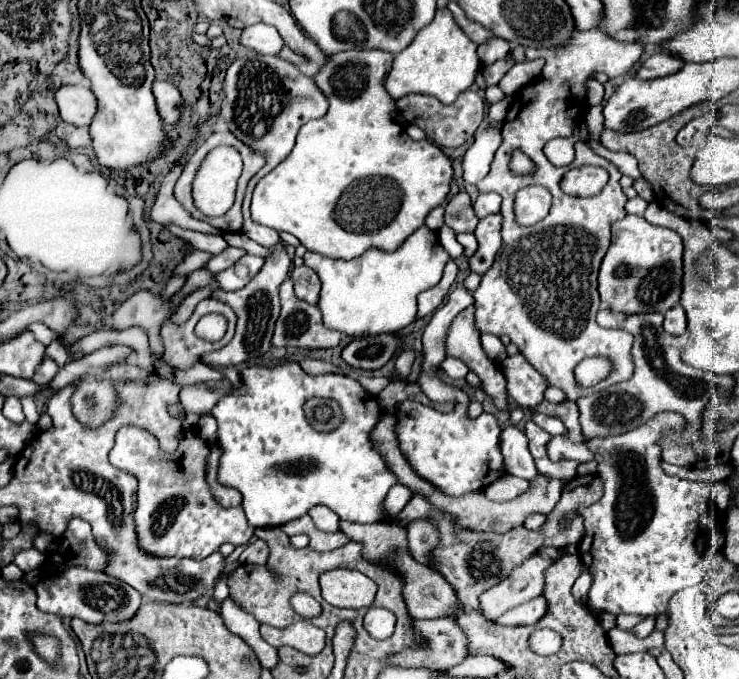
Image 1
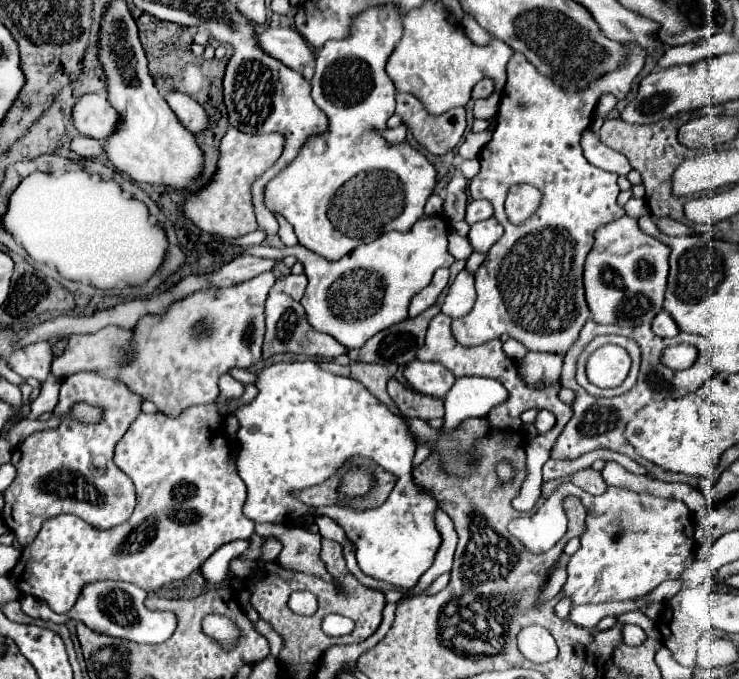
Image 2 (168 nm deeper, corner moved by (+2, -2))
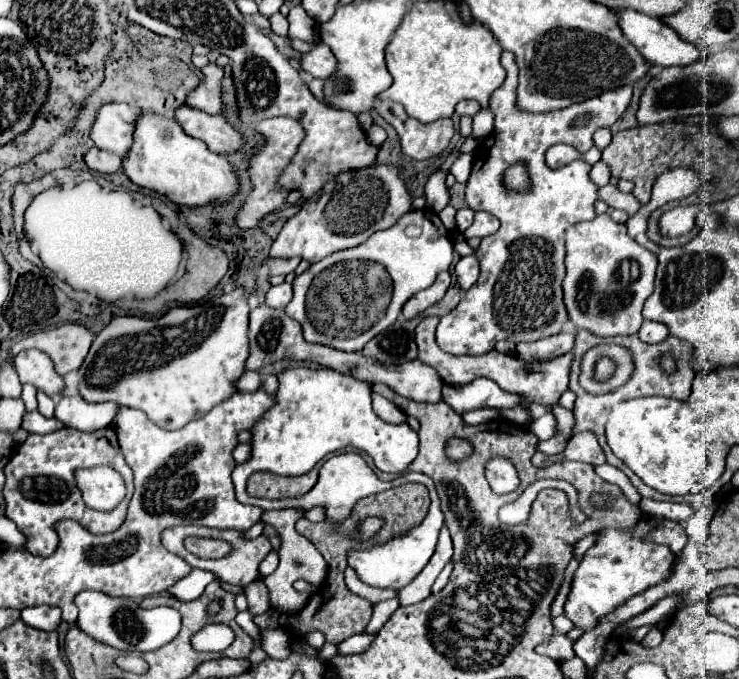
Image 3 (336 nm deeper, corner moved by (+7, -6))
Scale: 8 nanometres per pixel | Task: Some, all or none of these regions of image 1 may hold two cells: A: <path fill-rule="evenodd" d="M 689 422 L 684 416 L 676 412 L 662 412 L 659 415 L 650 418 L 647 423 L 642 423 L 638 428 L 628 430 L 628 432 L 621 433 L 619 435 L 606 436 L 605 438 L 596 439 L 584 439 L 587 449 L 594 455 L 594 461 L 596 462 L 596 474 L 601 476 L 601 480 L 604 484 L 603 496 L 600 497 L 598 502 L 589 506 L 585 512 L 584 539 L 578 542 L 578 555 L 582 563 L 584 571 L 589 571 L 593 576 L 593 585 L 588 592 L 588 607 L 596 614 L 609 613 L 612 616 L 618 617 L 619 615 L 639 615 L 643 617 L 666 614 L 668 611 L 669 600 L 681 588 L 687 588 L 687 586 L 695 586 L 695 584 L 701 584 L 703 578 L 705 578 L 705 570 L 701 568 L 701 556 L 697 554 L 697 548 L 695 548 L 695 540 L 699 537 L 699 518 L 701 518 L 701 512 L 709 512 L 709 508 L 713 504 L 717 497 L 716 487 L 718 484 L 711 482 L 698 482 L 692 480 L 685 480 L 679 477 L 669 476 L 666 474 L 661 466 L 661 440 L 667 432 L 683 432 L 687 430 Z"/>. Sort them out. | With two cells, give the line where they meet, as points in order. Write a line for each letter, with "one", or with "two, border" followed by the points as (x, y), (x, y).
A: one

